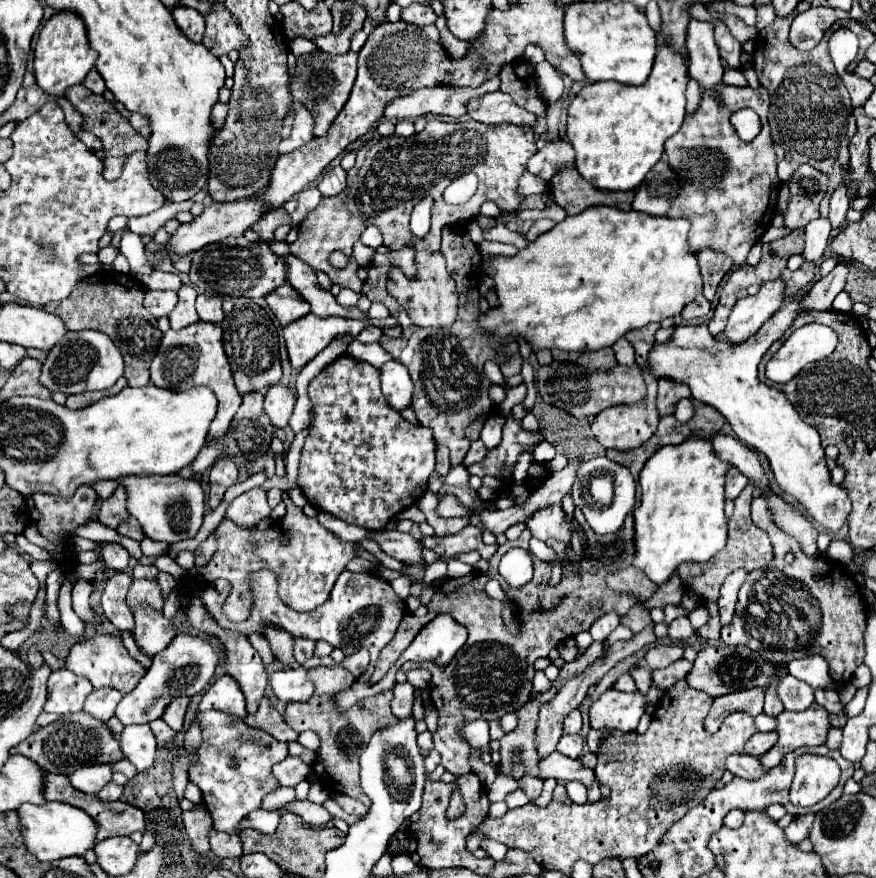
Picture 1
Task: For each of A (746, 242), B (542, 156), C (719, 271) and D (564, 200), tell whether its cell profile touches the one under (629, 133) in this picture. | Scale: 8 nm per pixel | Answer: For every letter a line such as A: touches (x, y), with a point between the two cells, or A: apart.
A: touches (671, 135)
B: touches (572, 147)
C: apart
D: touches (597, 186)

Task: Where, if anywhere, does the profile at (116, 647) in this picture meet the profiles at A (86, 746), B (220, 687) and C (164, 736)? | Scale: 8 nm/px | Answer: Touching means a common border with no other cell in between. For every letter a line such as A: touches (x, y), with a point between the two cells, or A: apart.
A: apart
B: apart
C: apart

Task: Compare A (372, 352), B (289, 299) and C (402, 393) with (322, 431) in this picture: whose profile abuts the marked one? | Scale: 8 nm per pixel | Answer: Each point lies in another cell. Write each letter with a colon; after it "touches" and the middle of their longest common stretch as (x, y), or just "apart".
A: touches (362, 360)
B: apart
C: touches (383, 393)

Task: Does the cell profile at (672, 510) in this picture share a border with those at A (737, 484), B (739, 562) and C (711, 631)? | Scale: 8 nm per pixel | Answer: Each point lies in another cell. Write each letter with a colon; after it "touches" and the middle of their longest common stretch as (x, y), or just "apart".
A: touches (724, 482)
B: touches (710, 556)
C: apart

